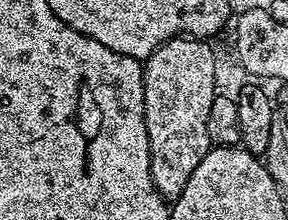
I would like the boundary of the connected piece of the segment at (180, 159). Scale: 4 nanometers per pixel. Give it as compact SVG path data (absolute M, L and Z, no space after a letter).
M178 36L162 42L160 48L143 62L145 76L145 123L147 124L147 140L151 156L151 180L161 197L172 200L183 192L187 180L191 180L191 172L199 168L203 156L211 149L207 132L207 116L211 112L211 104L219 93L217 58L208 41L188 36Z

